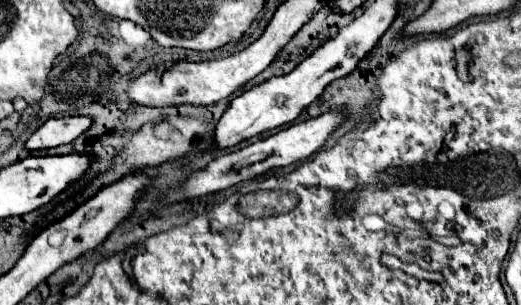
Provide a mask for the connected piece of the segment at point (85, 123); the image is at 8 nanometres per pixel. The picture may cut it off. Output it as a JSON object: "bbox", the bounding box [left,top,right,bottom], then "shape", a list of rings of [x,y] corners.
{"bbox":[26,116,92,150],"shape":[[[70,116],[70,118],[52,118],[44,122],[26,142],[28,150],[54,148],[60,144],[70,144],[80,134],[84,134],[92,126],[92,116]]]}

